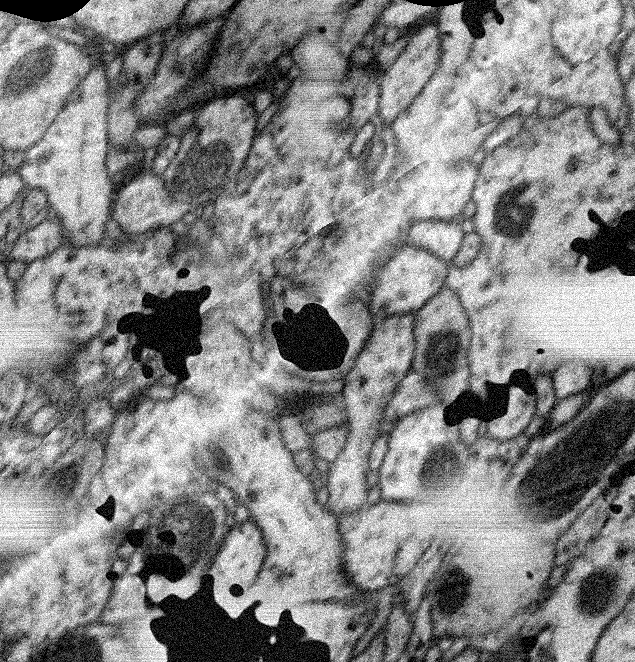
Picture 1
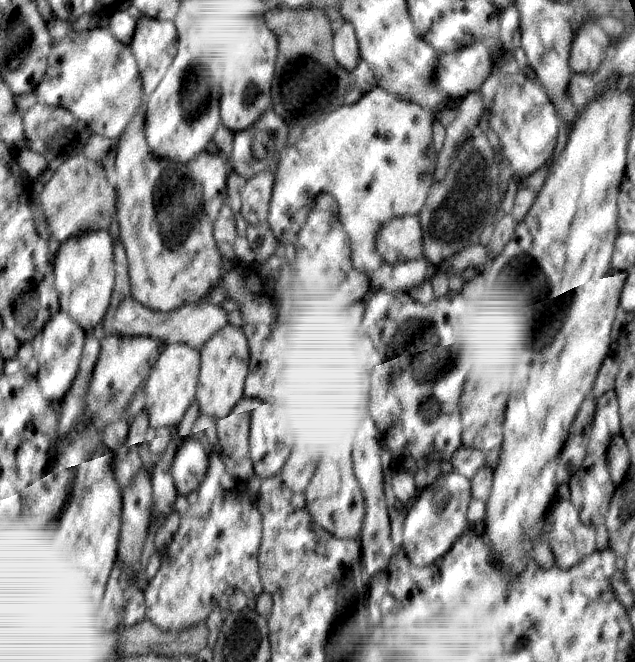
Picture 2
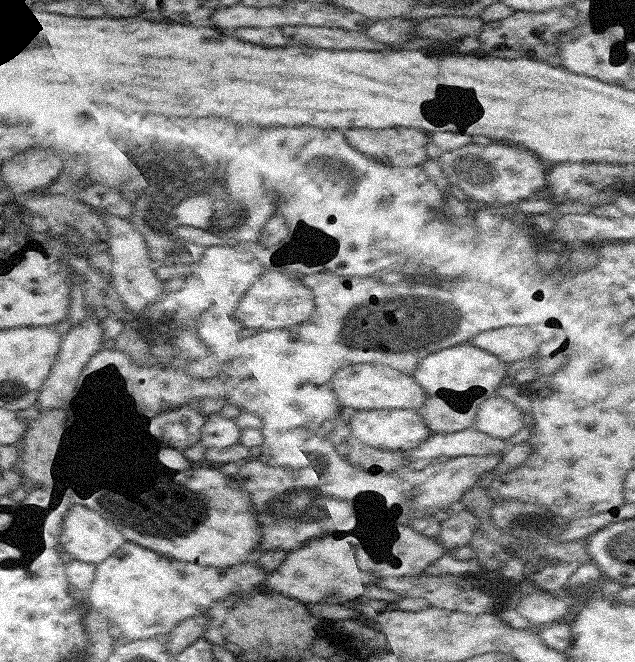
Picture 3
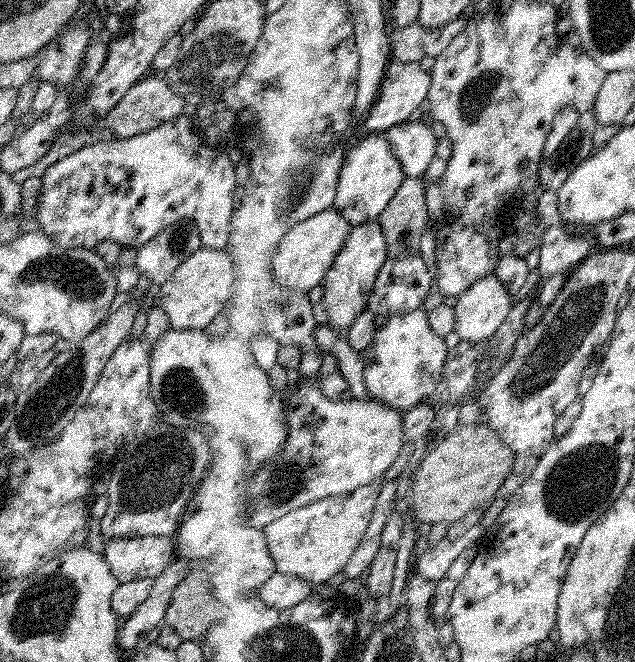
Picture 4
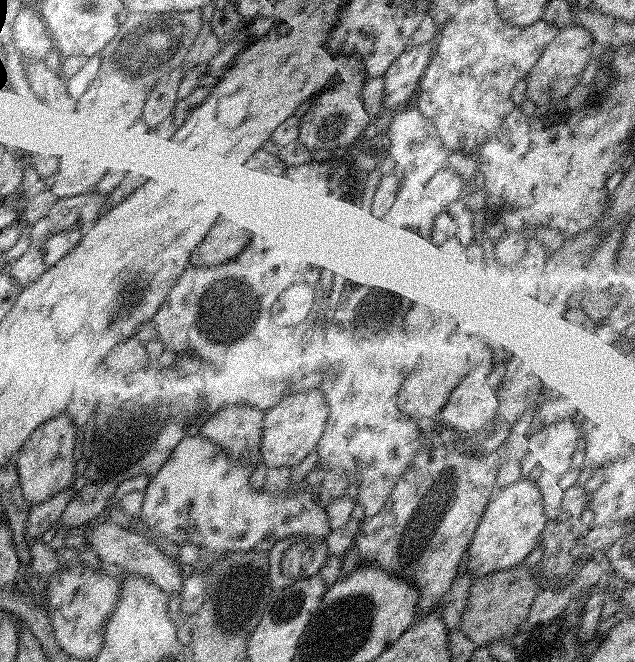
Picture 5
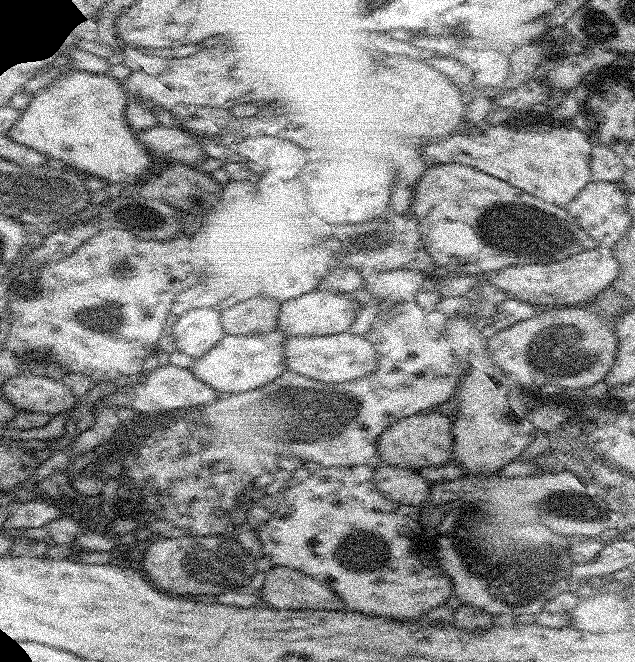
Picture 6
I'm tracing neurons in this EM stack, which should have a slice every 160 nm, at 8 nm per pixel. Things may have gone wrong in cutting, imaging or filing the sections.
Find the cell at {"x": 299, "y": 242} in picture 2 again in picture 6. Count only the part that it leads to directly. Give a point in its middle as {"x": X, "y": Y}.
{"x": 421, "y": 440}

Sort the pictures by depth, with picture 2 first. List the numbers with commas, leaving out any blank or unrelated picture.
2, 5, 3, 6, 4, 1

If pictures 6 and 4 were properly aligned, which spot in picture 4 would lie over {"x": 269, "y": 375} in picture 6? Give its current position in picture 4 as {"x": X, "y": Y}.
{"x": 339, "y": 186}

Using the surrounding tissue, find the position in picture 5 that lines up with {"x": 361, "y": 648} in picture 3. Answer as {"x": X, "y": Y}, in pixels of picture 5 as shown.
{"x": 583, "y": 549}

